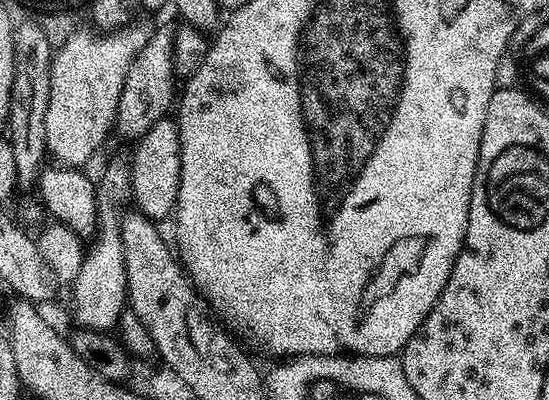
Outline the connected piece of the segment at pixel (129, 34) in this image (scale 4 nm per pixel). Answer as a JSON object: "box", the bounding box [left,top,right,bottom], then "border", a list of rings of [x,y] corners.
{"box":[46,22,150,169],"border":[[[132,22],[127,27],[101,34],[99,31],[81,32],[76,30],[68,37],[64,45],[59,47],[52,57],[50,70],[50,102],[46,110],[46,146],[49,157],[57,156],[59,163],[66,168],[83,169],[84,163],[99,150],[113,131],[118,110],[118,98],[122,94],[122,86],[128,67],[134,58],[146,46],[150,28],[144,24]]]}

